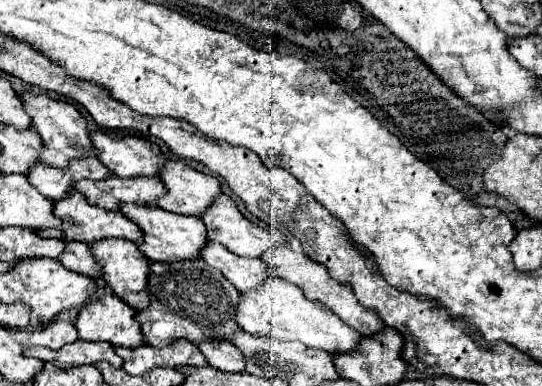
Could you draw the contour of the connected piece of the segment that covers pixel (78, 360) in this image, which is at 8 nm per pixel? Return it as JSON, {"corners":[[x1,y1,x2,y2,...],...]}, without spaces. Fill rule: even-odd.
{"corners":[[73,341,57,351,57,361,65,365,89,365,95,361,109,361,113,367,121,367,119,355,113,351,111,343,93,341]]}

